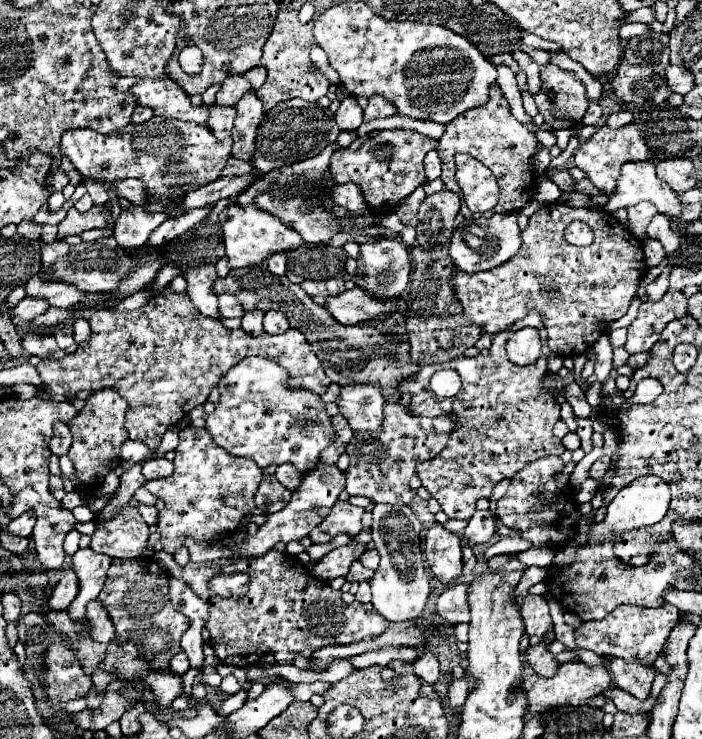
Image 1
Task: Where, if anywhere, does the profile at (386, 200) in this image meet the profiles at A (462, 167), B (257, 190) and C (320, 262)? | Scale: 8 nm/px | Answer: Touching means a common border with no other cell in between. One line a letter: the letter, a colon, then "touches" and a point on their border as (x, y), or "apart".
A: apart
B: touches (330, 158)
C: apart

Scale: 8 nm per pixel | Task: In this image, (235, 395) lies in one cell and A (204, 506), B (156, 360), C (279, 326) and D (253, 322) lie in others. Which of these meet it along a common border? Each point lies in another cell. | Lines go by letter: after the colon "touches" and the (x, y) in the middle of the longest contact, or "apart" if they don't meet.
A: touches (230, 452)
B: touches (277, 364)
C: apart
D: apart

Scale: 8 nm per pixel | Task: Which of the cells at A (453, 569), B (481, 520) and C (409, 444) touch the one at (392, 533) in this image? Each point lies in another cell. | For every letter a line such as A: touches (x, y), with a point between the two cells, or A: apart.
A: touches (422, 544)
B: apart
C: touches (391, 503)

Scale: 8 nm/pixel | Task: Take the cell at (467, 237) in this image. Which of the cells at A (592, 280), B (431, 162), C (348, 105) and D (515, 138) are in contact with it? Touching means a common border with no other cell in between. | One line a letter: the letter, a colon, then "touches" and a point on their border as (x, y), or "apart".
A: touches (498, 264)
B: apart
C: apart
D: touches (498, 213)

